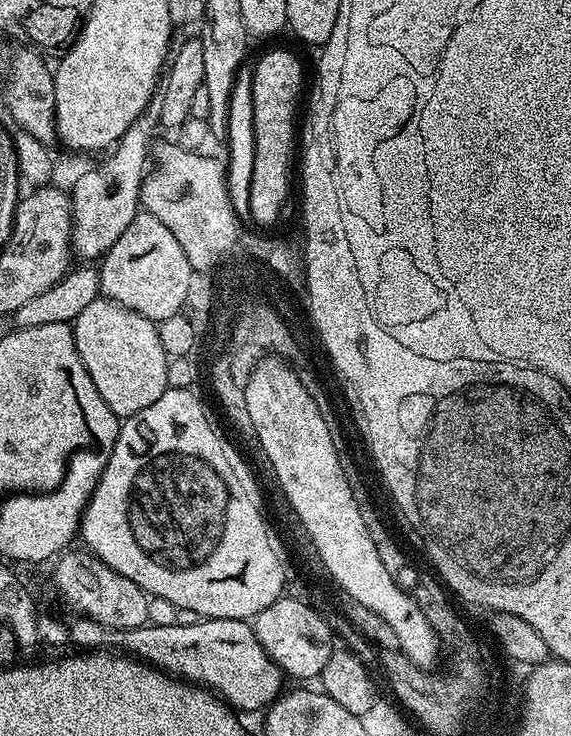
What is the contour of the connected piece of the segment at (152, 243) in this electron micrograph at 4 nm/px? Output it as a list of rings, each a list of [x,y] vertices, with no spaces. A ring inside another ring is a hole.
[[[143,210],[136,213],[134,222],[130,222],[122,238],[110,246],[98,267],[101,293],[153,322],[170,318],[170,314],[185,307],[183,304],[188,300],[194,279],[190,262],[186,254],[182,254],[182,246],[178,246],[178,238],[174,238],[154,214]]]

